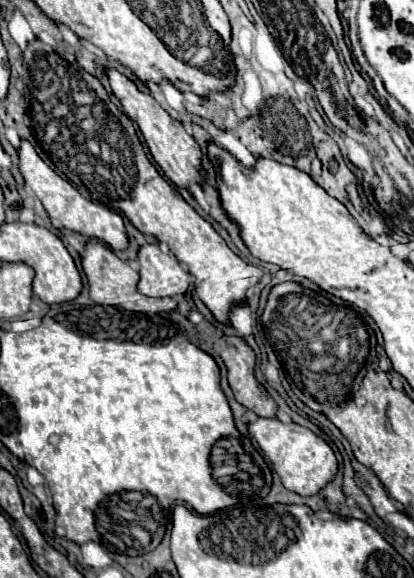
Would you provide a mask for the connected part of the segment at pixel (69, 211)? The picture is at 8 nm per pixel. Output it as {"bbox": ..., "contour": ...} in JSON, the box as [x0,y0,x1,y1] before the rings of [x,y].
{"bbox":[18,139,128,251],"contour":[[[22,139],[20,147],[18,147],[18,157],[20,157],[20,173],[24,177],[24,183],[38,195],[38,199],[42,201],[48,217],[52,221],[58,221],[62,227],[70,229],[70,231],[78,231],[88,239],[98,239],[102,243],[108,243],[114,251],[126,249],[128,247],[128,237],[126,237],[126,229],[124,229],[124,221],[122,217],[102,205],[94,205],[90,199],[84,199],[66,179],[62,179],[60,175],[56,175],[36,153],[36,149]]]}

